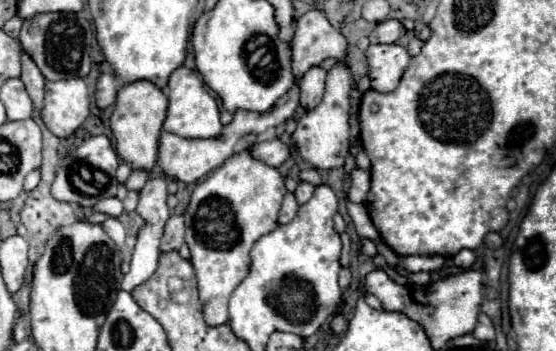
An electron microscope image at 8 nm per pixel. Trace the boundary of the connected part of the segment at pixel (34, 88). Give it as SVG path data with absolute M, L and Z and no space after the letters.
M23 54L21 66L23 66L21 80L25 82L27 94L29 94L29 96L31 96L31 100L33 100L33 110L35 110L35 114L41 114L41 110L43 110L45 78L43 78L43 74L39 72L39 68L33 64L33 60L31 60L27 54Z

